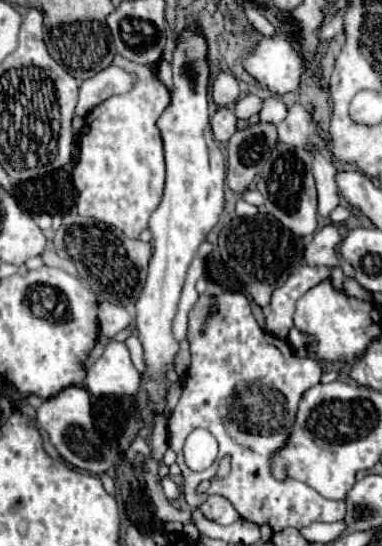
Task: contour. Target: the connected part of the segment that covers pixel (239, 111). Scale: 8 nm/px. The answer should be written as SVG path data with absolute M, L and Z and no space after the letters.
M246 95L246 97L240 97L236 103L234 103L234 115L238 119L248 119L250 115L258 113L262 109L262 99L256 97L256 95Z

